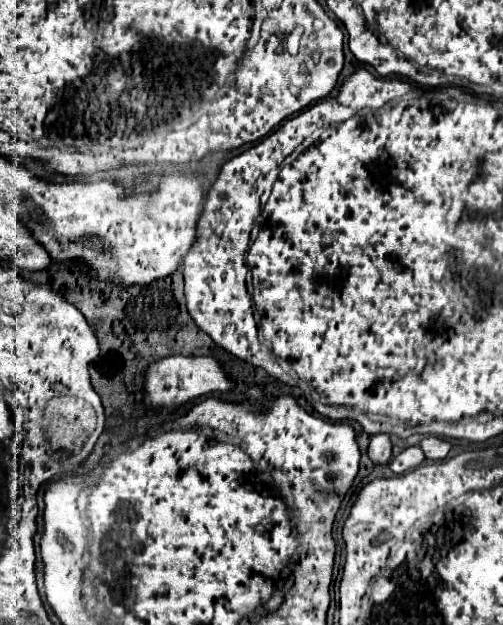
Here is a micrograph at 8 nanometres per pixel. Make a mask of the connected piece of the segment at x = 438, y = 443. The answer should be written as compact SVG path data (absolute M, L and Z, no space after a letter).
M430 435L430 437L424 437L420 441L420 449L424 451L428 461L442 461L442 459L446 459L446 455L450 451L450 443L440 439L440 437Z

